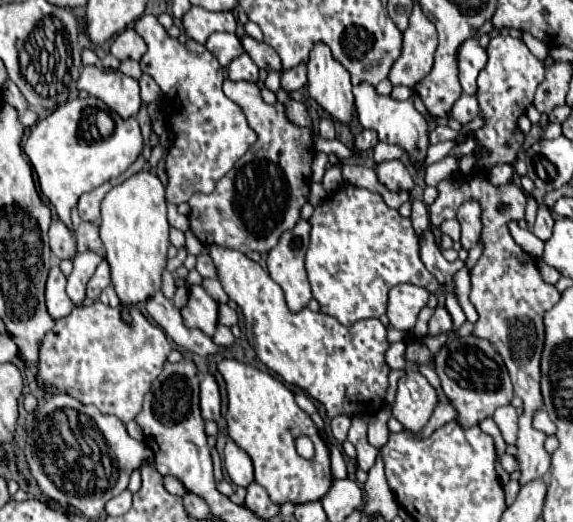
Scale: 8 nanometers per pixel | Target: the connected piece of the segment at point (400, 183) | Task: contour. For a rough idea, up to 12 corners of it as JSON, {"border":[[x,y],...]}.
{"border":[[400,160],[380,162],[378,180],[390,192],[414,188]]}

